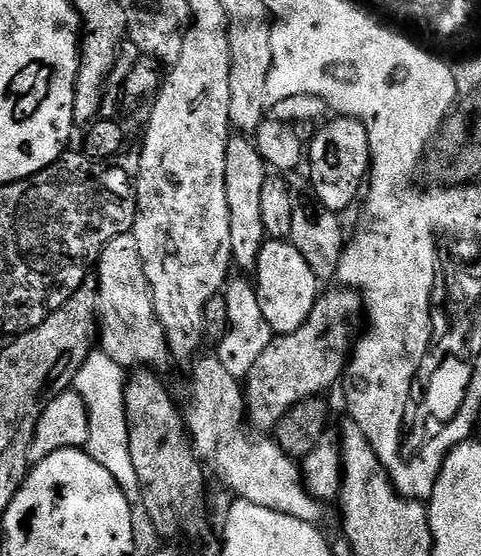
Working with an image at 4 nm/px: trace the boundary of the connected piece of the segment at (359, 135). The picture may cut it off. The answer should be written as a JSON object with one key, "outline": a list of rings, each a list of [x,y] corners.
{"outline":[[[333,117],[318,130],[315,141],[307,144],[307,178],[327,209],[344,213],[362,194],[371,170],[367,129],[358,119]]]}

